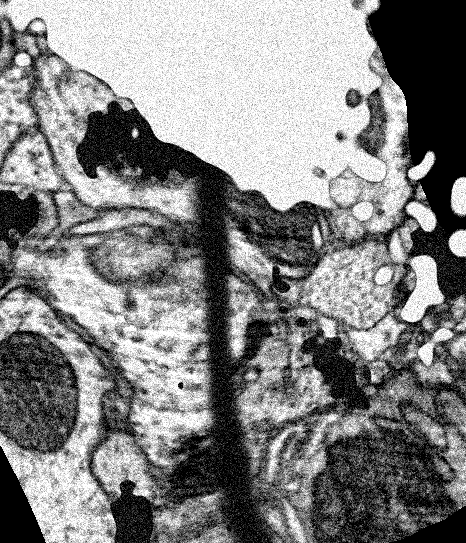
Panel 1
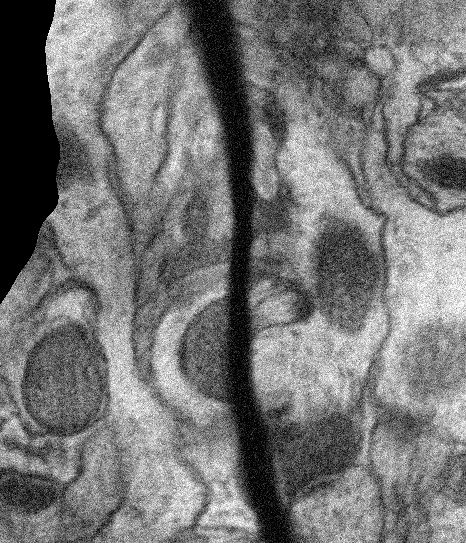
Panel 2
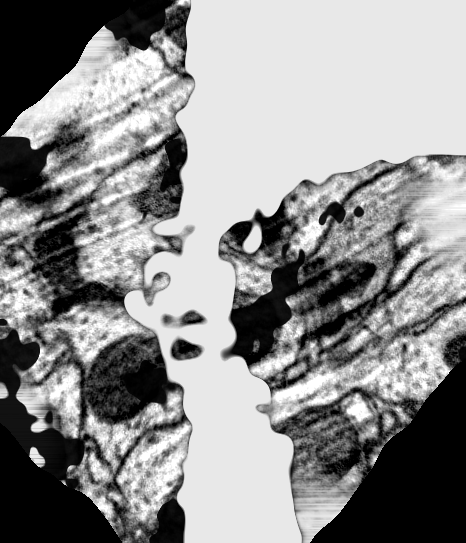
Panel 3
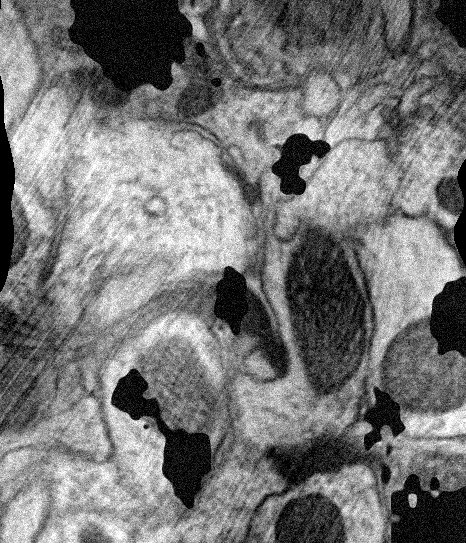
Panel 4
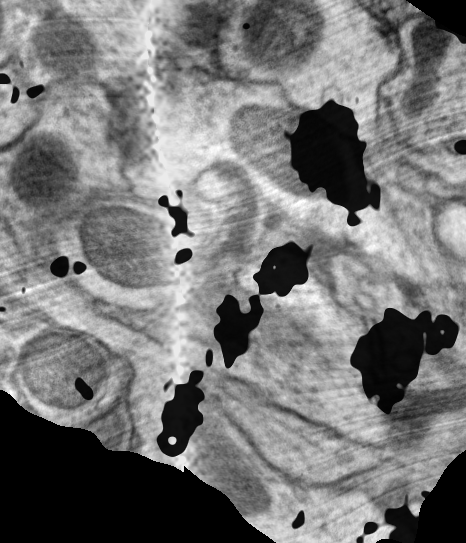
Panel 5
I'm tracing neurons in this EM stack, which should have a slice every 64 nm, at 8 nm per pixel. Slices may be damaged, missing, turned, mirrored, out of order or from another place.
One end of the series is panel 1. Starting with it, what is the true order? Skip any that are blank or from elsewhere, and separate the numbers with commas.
1, 4, 5, 2, 3

